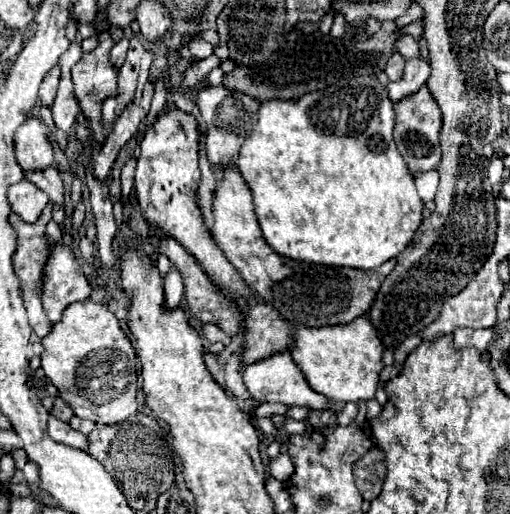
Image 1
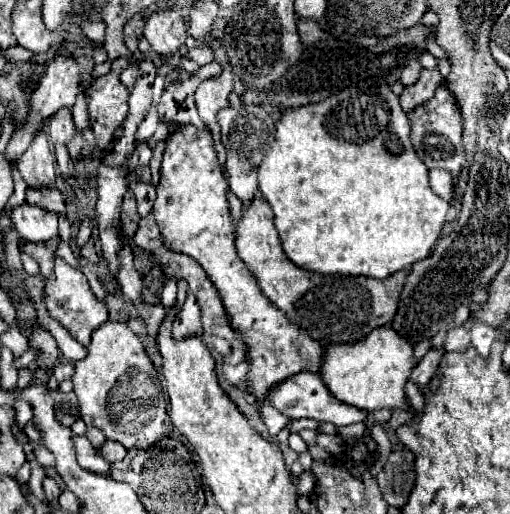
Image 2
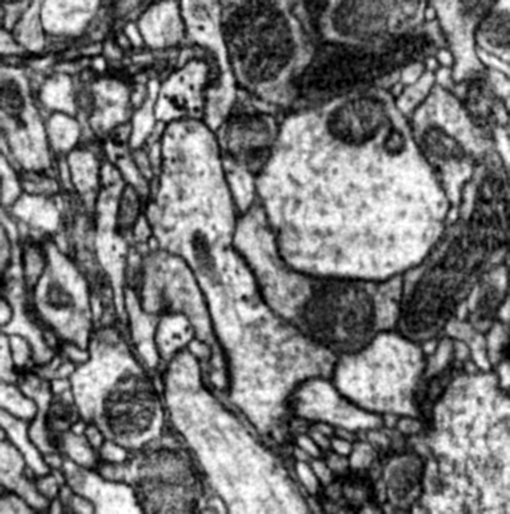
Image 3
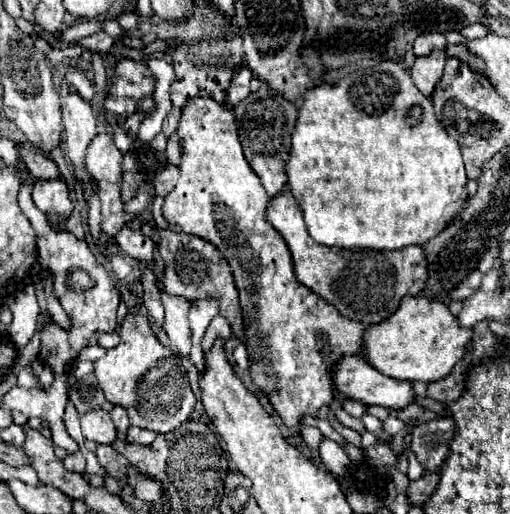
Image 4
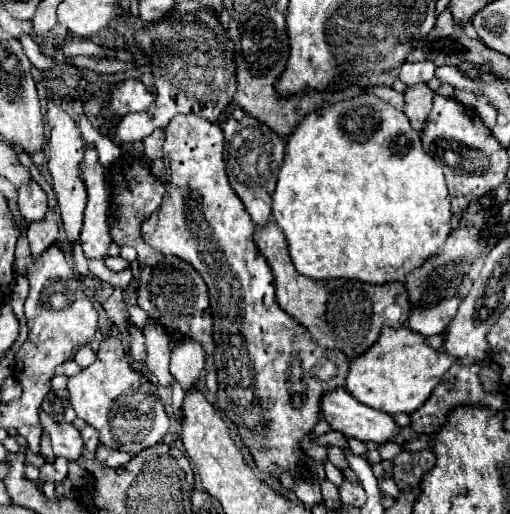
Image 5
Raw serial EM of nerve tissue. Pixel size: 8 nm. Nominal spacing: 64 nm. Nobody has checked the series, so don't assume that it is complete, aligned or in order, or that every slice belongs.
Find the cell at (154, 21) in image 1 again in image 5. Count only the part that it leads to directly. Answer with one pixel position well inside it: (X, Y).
(157, 0)

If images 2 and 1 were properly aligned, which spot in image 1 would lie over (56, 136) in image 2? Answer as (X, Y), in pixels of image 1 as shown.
(45, 111)

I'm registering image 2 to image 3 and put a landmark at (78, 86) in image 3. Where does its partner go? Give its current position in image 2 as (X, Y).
(82, 84)

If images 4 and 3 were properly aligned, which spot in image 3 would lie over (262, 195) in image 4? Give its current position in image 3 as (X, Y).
(238, 214)

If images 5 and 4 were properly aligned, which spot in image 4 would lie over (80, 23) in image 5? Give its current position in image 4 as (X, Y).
(90, 7)

